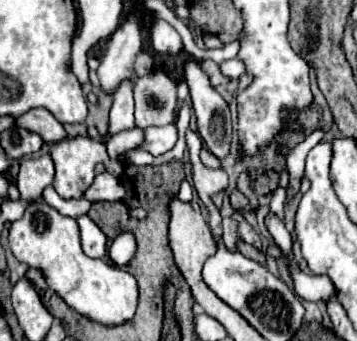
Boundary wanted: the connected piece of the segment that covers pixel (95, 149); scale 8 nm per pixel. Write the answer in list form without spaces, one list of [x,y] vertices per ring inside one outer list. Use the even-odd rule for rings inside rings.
[[[81,136],[79,138],[67,138],[67,140],[59,142],[59,144],[55,144],[51,148],[51,158],[55,162],[55,180],[53,180],[51,186],[65,200],[69,200],[69,198],[83,198],[85,190],[91,186],[91,182],[95,178],[95,164],[97,162],[103,162],[107,166],[107,170],[115,178],[119,178],[121,172],[123,172],[123,162],[121,160],[111,160],[109,154],[107,154],[105,144],[95,142],[95,140],[87,138],[87,136],[83,136],[83,138]]]

